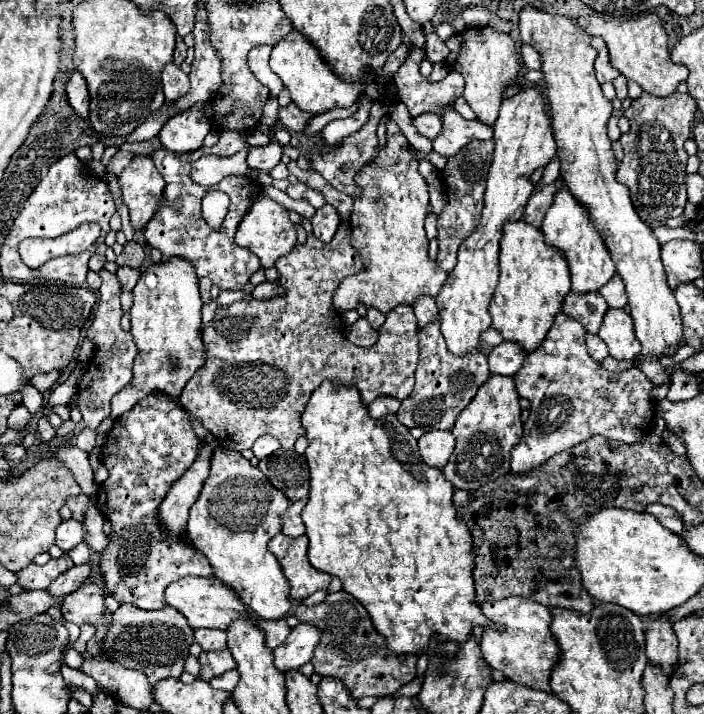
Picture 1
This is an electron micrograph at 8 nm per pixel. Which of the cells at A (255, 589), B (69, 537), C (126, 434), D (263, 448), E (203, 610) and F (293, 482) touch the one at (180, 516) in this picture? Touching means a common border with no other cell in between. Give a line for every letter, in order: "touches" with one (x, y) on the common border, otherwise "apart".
A: touches (200, 490)
B: apart
C: touches (168, 492)
D: apart
E: apart
F: apart

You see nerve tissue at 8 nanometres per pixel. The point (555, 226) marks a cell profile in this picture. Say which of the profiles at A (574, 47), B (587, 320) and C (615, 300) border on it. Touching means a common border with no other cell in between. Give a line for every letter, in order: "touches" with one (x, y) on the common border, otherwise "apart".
A: touches (592, 225)
B: touches (583, 293)
C: touches (607, 281)

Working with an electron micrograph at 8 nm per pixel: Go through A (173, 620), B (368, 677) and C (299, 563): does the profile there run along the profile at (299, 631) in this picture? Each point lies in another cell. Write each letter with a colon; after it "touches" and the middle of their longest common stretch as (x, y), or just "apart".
A: apart
B: touches (319, 636)
C: apart

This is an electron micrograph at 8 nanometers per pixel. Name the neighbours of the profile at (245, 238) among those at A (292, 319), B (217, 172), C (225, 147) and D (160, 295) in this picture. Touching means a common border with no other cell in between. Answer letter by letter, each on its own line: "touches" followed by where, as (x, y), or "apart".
A: touches (285, 255)
B: apart
C: touches (236, 232)
D: apart

